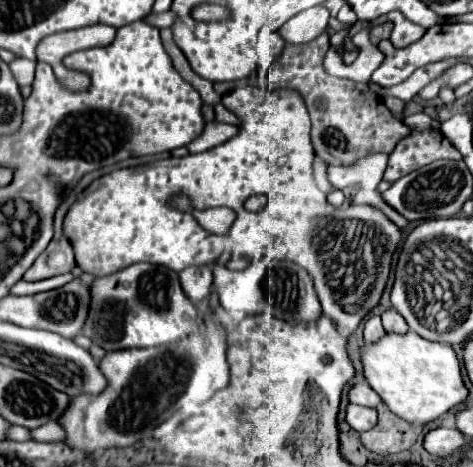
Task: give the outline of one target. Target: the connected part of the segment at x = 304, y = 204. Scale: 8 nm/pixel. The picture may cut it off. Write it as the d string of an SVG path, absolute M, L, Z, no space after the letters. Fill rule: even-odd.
M241 86L223 94L221 102L225 108L229 108L241 118L243 124L239 128L239 136L233 136L231 140L227 140L227 144L221 144L219 148L211 148L201 154L187 154L183 158L167 158L145 166L115 170L97 178L77 198L77 202L65 216L65 232L75 248L77 266L81 266L83 272L91 272L95 276L107 276L137 262L161 264L175 272L181 272L187 266L213 264L225 252L233 258L245 258L249 262L263 256L269 256L273 260L297 262L303 270L311 274L323 314L331 318L337 326L355 332L359 322L379 304L383 296L391 272L393 252L403 238L401 228L393 220L389 220L379 208L369 204L345 202L339 208L331 206L327 202L328 195L318 187L316 180L309 180L316 188L308 188L306 171L311 168L309 178L313 178L315 152L309 140L311 122L301 94L287 88L269 90L261 86ZM177 192L187 194L197 210L227 206L237 212L237 220L227 234L207 232L199 226L193 214L177 212L169 206L171 194ZM253 194L265 194L269 198L267 206L261 212L249 212L243 208L245 198Z

